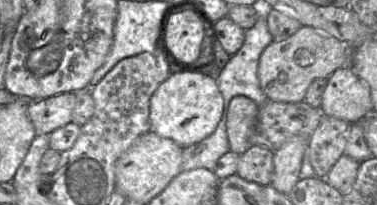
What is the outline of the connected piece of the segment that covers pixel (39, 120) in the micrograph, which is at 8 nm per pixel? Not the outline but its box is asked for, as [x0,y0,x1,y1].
[28,92,75,135]

